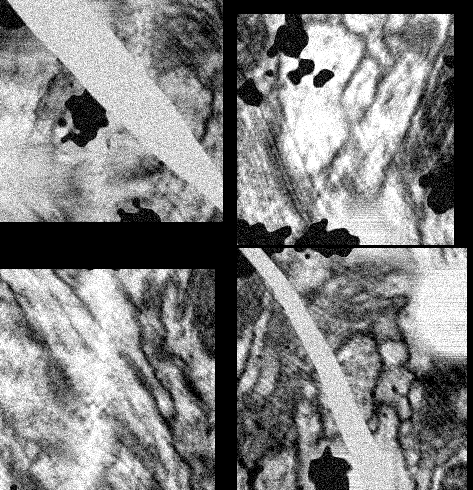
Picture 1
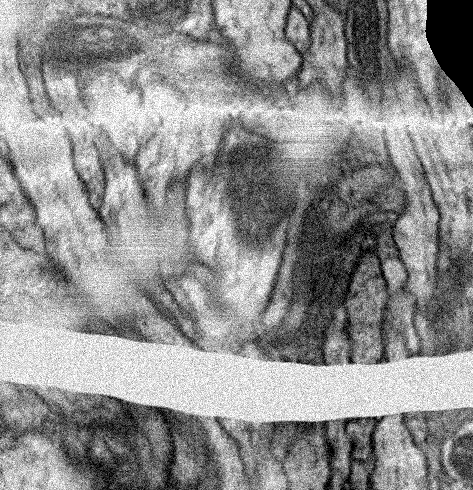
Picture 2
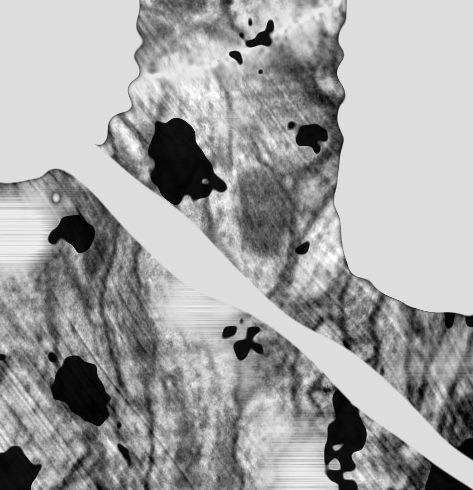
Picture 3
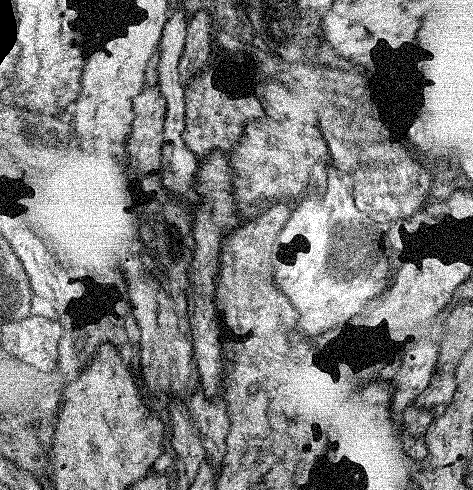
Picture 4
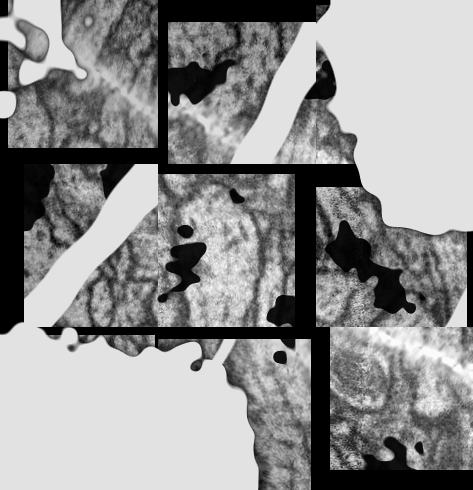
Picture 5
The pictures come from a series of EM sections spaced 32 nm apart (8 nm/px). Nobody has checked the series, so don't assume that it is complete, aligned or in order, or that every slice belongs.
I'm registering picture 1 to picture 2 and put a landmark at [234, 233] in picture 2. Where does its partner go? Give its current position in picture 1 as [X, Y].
[203, 346]

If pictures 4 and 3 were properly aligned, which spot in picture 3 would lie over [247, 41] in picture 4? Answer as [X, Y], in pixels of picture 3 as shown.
[151, 10]

